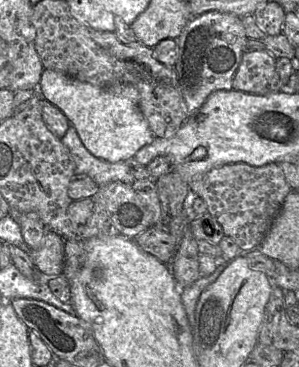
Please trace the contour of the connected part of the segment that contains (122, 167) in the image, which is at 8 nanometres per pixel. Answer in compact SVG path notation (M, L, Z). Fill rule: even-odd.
M70 125L61 140L69 150L75 163L76 175L85 174L99 186L117 181L132 185L136 181L128 162L111 163L92 155L82 143L74 126Z

